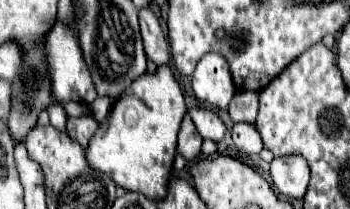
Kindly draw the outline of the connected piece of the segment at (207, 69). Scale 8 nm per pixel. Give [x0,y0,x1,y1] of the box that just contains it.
[191,54,235,108]

